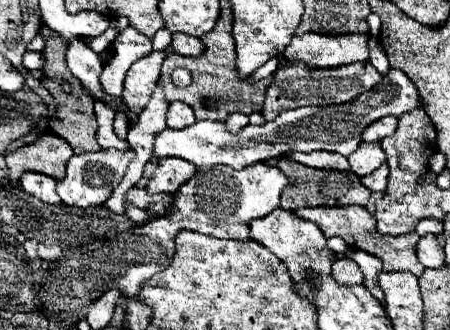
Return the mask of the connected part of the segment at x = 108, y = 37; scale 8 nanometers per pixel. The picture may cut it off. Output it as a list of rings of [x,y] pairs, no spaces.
[[[113,20],[113,28],[107,28],[101,36],[95,36],[95,38],[83,38],[83,42],[93,50],[93,52],[103,52],[103,50],[107,50],[111,44],[113,44],[113,40],[115,40],[115,36],[117,36],[119,32],[117,32],[117,28],[115,28],[115,20]]]

